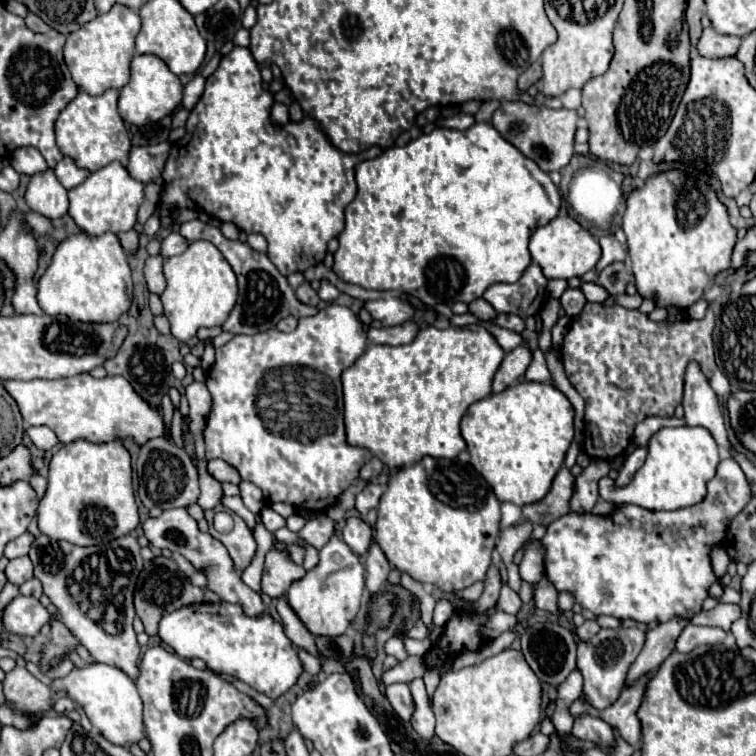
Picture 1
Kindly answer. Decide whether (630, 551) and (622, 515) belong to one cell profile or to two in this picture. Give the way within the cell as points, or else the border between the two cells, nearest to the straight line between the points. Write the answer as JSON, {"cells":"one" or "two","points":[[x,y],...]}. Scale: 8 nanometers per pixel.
{"cells":"one","points":[[630,533]]}

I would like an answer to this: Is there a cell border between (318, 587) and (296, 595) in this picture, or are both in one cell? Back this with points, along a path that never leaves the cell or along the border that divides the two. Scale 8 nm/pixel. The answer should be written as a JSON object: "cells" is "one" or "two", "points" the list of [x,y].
{"cells":"one","points":[[308,596]]}

